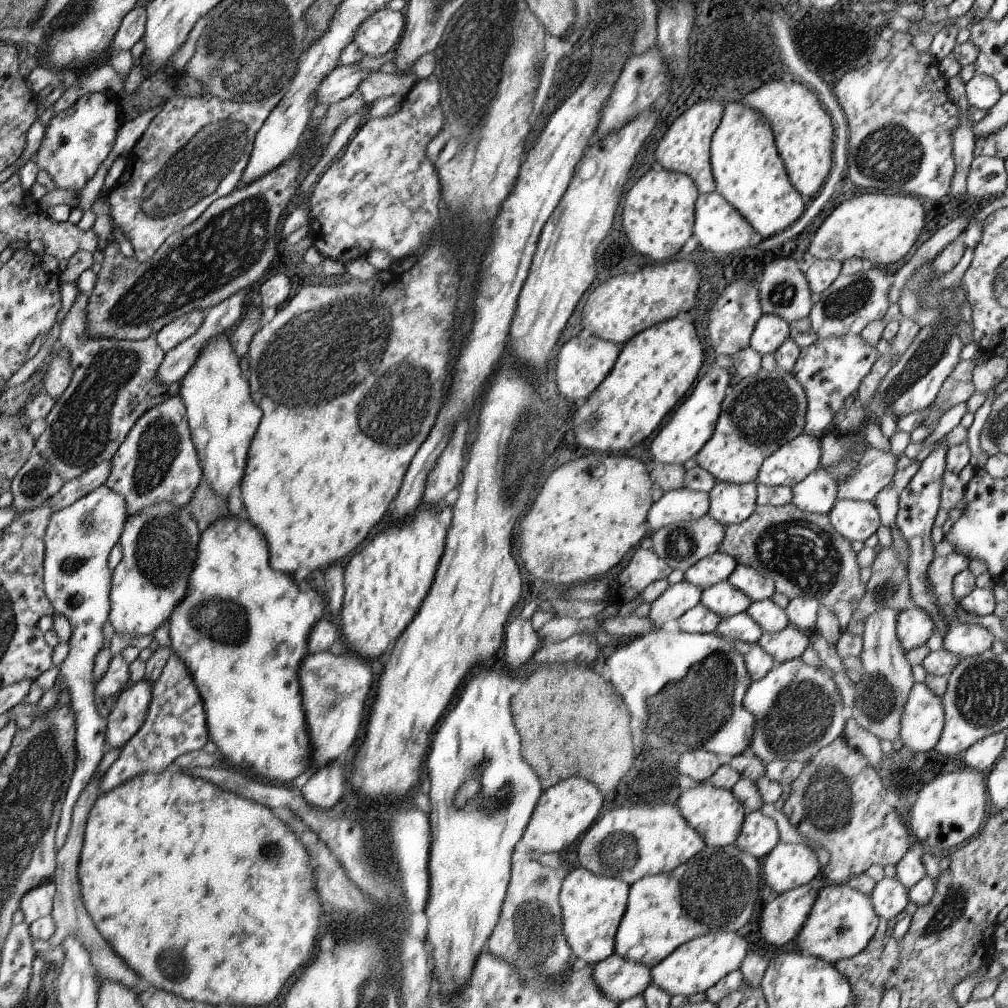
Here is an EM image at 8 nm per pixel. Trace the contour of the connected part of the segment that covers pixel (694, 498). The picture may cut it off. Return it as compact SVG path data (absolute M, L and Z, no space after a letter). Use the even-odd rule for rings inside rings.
M681 487L654 502L646 516L646 526L652 532L676 522L696 521L709 514L709 494Z

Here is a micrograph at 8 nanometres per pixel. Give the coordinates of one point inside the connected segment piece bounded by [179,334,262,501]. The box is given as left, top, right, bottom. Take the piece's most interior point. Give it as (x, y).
(223, 419)

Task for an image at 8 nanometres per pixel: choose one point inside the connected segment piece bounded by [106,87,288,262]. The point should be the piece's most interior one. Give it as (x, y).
(195, 151)

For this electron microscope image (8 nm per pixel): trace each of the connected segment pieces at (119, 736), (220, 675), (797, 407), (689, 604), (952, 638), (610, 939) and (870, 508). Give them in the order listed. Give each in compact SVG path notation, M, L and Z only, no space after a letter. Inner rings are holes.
M142 679L136 683L128 684L121 690L116 707L110 713L107 720L107 750L122 748L140 730L150 706L152 688L153 686L150 686L146 680Z
M234 515L220 518L204 530L192 572L192 586L188 586L188 590L192 590L192 594L180 602L180 610L171 614L172 622L168 622L170 647L192 674L206 712L209 737L216 744L217 753L203 749L192 751L179 756L173 766L185 772L196 767L212 767L220 758L237 770L254 770L254 776L259 773L268 780L292 782L312 766L315 754L315 748L308 744L300 677L309 653L308 635L322 616L324 598L312 590L305 579L298 586L294 575L286 576L272 568L268 564L266 536L249 520Z
M779 367L774 368L772 372L761 368L756 376L744 378L736 386L728 386L714 434L696 454L696 462L699 467L712 474L717 482L735 484L755 482L763 461L777 452L784 444L788 444L803 434L806 412L807 397L793 372L781 370Z
M686 581L668 586L651 603L647 618L654 628L661 628L668 620L678 620L682 614L701 603L702 592L702 589Z
M955 622L944 634L943 648L961 659L980 655L992 649L995 637L980 624Z
M582 866L563 878L559 892L563 933L577 963L595 965L614 953L615 936L627 907L629 888L626 881L595 875Z
M839 500L828 516L836 533L850 542L864 543L881 526L880 512L869 501Z

